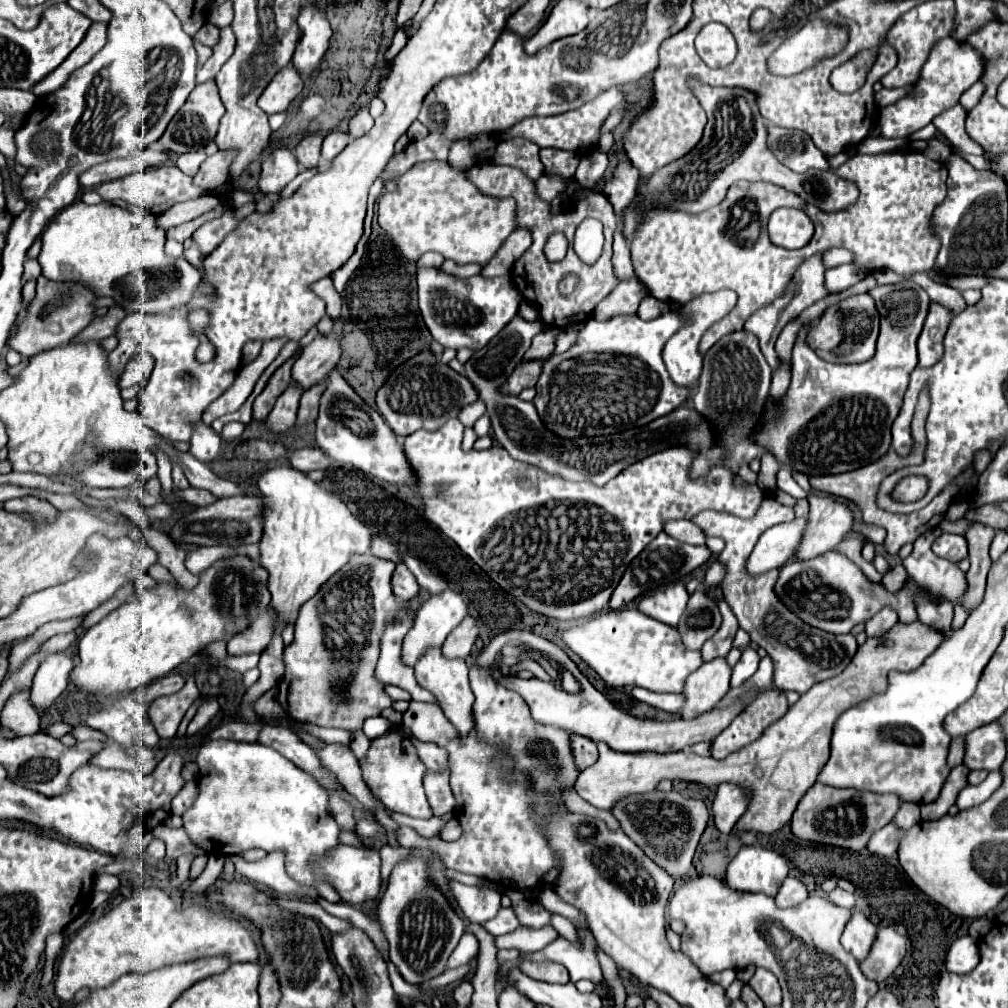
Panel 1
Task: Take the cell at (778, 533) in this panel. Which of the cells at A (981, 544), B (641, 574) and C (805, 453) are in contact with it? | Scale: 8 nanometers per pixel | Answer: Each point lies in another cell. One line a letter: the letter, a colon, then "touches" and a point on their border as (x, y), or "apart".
A: apart
B: apart
C: apart

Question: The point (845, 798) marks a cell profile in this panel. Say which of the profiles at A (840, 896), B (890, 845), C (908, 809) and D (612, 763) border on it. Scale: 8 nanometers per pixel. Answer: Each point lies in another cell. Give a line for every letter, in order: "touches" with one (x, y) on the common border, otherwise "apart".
A: apart
B: touches (876, 831)
C: touches (896, 811)
D: touches (794, 810)

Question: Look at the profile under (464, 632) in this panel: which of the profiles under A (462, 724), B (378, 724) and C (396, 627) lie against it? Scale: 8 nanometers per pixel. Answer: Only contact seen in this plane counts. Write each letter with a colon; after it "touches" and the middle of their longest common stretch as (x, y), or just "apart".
A: touches (449, 657)
B: apart
C: apart

